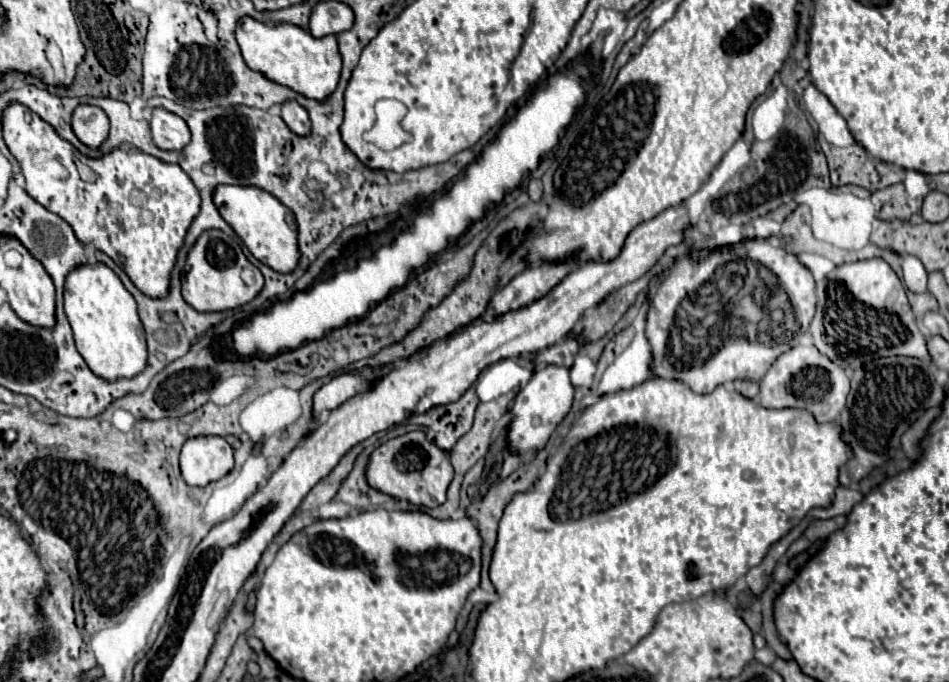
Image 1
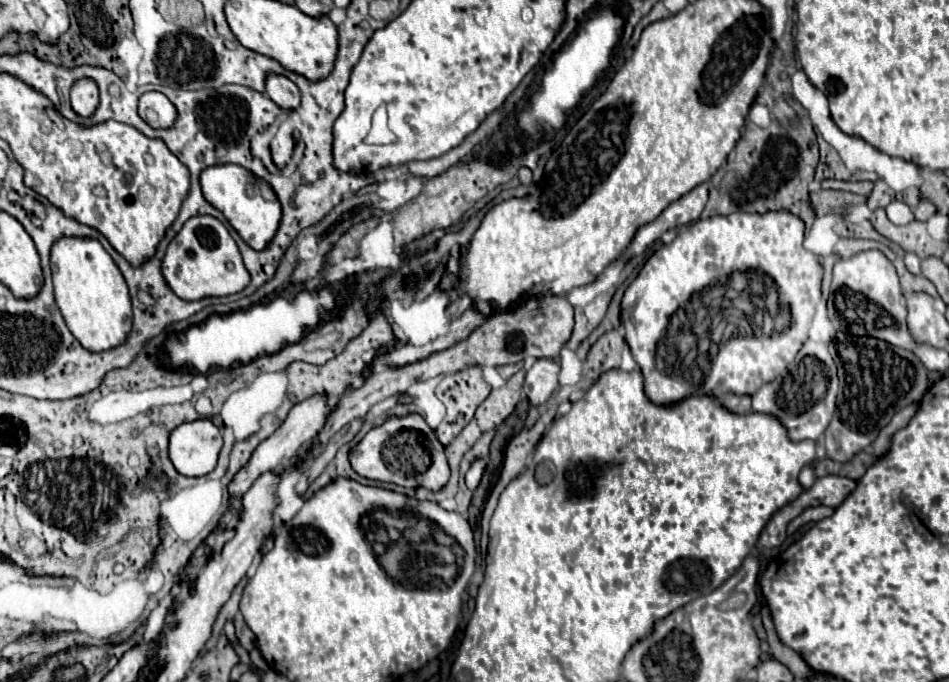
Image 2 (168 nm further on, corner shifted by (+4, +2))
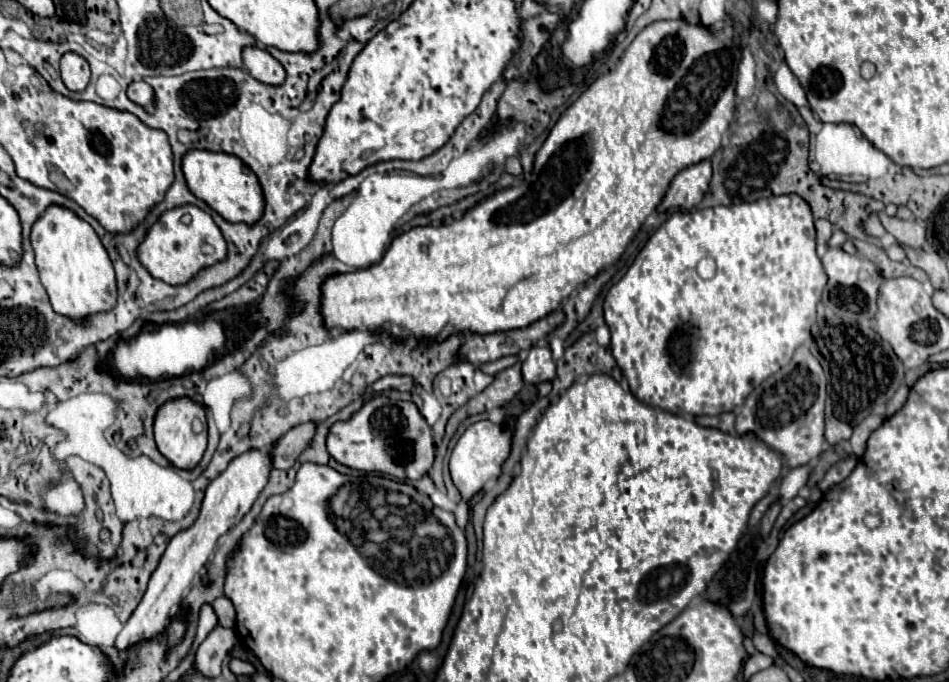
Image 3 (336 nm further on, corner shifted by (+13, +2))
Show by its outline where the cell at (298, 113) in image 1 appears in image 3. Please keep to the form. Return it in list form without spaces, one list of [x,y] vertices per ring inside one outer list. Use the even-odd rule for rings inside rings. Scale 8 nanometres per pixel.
[[[259,47],[245,49],[243,69],[265,85],[283,85],[285,83],[285,69],[265,49],[259,49]]]

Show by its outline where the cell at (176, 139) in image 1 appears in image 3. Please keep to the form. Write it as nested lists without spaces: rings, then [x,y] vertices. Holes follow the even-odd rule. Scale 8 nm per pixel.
[[[133,81],[133,83],[127,87],[127,97],[129,97],[135,105],[141,105],[141,107],[153,107],[153,105],[155,105],[153,89],[151,89],[145,81]]]

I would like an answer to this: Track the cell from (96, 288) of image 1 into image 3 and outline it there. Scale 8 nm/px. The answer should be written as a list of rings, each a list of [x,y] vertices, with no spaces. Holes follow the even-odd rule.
[[[49,207],[33,225],[31,243],[41,283],[55,313],[73,321],[87,321],[91,315],[111,311],[117,305],[117,285],[113,263],[89,223],[69,209]]]

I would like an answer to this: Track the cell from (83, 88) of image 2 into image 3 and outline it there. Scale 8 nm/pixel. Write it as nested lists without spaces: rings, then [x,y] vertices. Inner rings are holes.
[[[65,53],[61,59],[61,79],[69,91],[83,91],[91,81],[89,63],[75,53]]]

